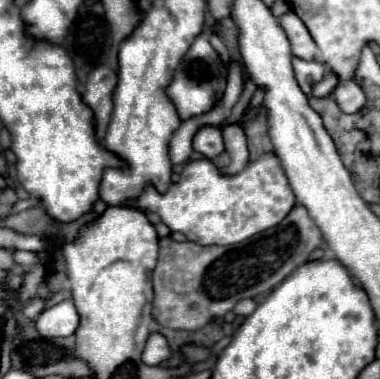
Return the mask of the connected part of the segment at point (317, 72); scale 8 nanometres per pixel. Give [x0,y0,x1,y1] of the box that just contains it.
[292,58,326,97]

